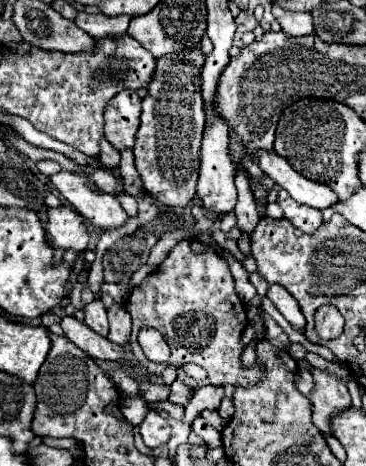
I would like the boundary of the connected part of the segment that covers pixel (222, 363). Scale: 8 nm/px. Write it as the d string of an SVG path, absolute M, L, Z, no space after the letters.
M182 239L156 267L154 273L150 273L138 287L132 289L126 309L132 315L130 345L134 359L144 365L148 373L160 375L164 371L164 365L154 365L142 353L136 339L142 327L154 327L164 335L170 347L170 363L184 365L186 361L192 361L208 371L208 377L204 381L194 381L184 371L178 371L178 379L182 379L190 389L226 383L254 385L260 381L264 373L260 365L252 365L246 371L240 365L240 335L248 325L248 317L244 311L244 303L234 291L234 279L228 265L214 251L196 255L190 251L190 241Z

